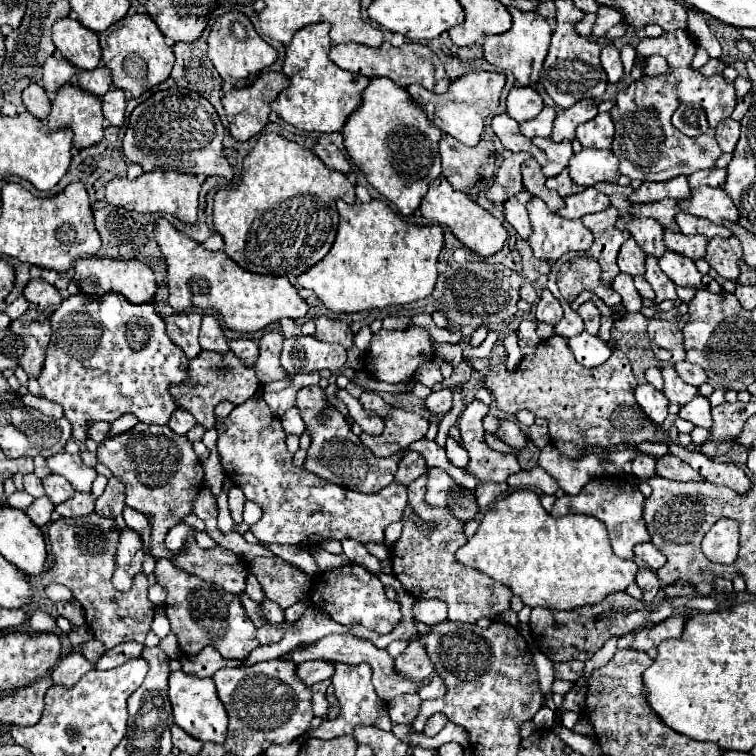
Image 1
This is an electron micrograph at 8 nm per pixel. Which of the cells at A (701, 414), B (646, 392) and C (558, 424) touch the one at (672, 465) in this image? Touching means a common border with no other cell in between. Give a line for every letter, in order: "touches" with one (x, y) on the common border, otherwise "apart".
A: apart
B: apart
C: touches (687, 464)

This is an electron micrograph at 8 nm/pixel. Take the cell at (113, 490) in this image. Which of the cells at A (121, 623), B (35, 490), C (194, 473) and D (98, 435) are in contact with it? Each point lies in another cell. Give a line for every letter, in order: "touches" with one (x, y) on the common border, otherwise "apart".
A: touches (103, 515)
B: apart
C: touches (123, 484)
D: apart

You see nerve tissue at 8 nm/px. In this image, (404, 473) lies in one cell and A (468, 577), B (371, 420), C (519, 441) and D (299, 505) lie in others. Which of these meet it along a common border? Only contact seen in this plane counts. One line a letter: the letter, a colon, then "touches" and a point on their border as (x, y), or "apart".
A: touches (417, 478)
B: apart
C: apart
D: touches (400, 482)

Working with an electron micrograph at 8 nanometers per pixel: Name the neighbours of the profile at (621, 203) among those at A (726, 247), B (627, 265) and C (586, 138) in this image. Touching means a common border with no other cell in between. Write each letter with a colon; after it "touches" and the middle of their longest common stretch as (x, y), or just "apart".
A: apart
B: apart
C: apart

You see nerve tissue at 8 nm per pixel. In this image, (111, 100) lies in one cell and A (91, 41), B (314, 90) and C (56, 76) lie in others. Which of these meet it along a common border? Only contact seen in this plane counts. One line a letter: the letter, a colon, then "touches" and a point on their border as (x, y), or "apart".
A: apart
B: apart
C: apart

